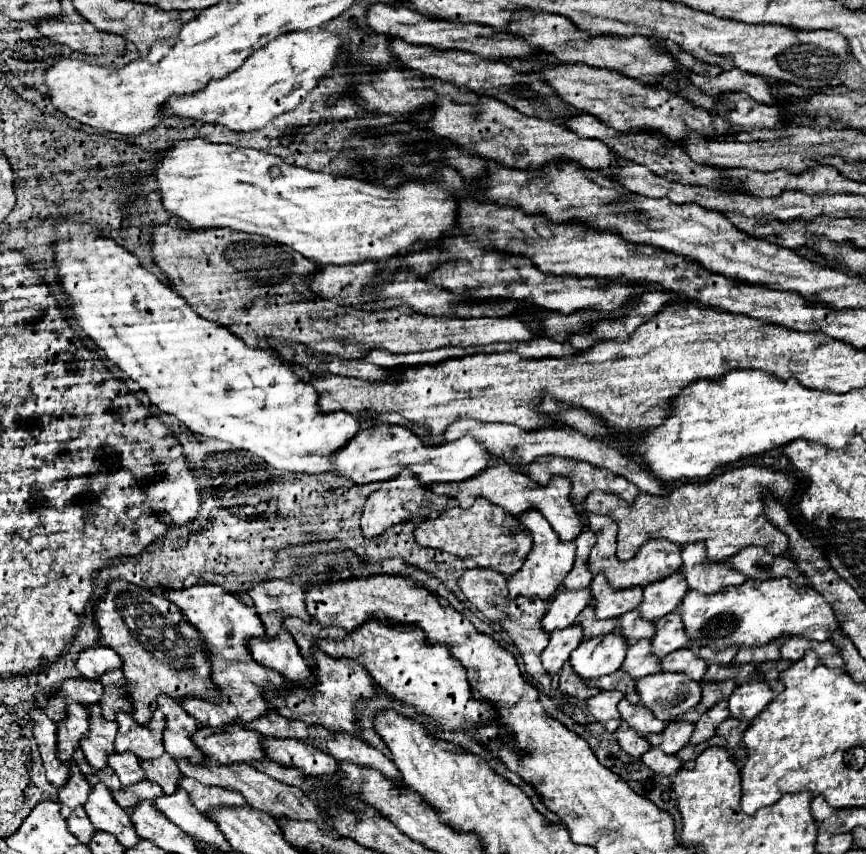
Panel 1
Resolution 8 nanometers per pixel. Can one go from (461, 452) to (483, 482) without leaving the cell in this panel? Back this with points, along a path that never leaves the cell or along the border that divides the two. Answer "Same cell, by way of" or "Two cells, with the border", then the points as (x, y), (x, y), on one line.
Two cells, with the border (432, 487), (434, 483), (457, 483), (468, 480), (479, 474), (479, 472), (485, 471), (485, 468), (490, 466), (490, 461), (493, 458)

